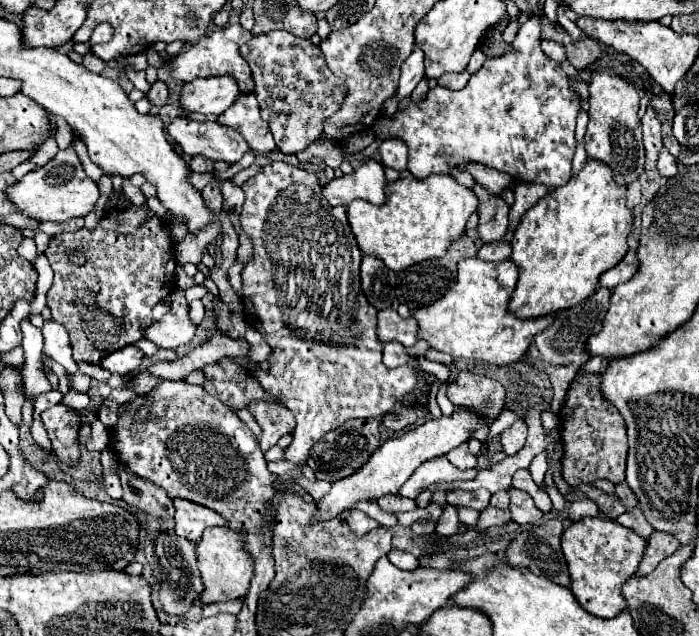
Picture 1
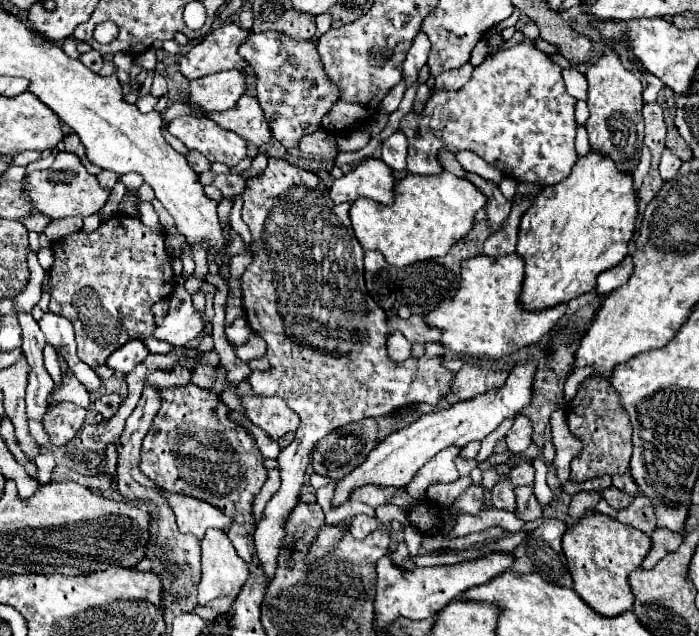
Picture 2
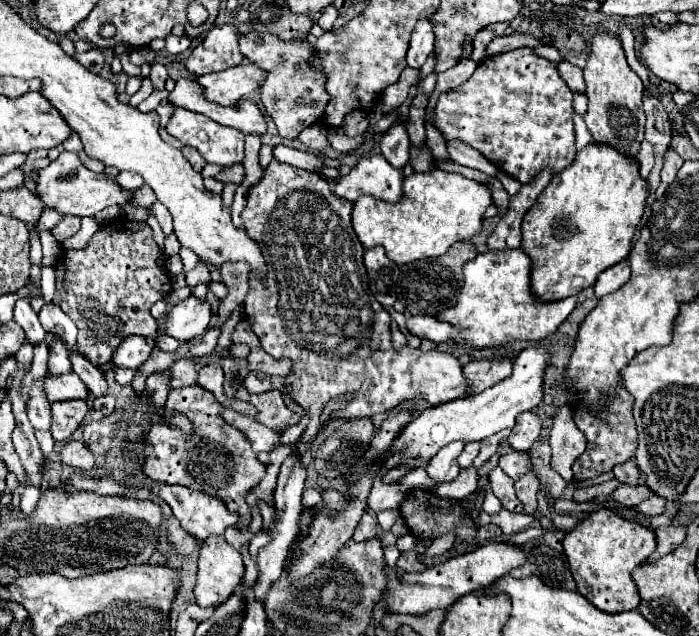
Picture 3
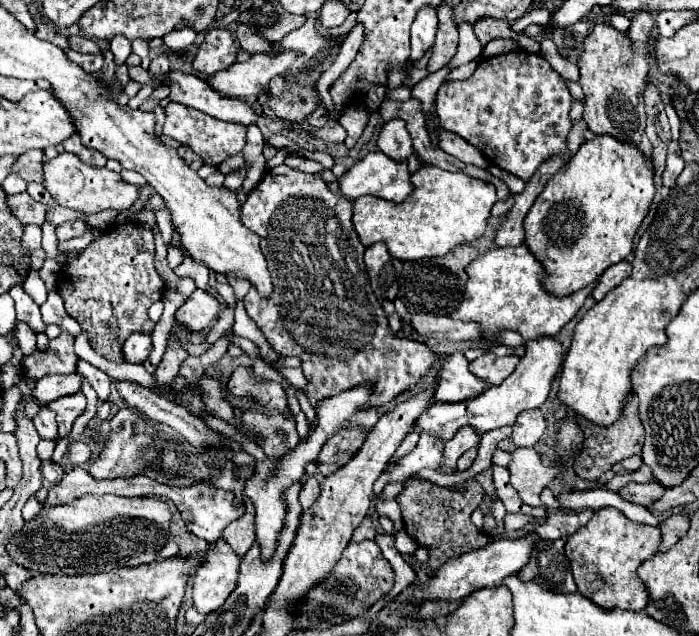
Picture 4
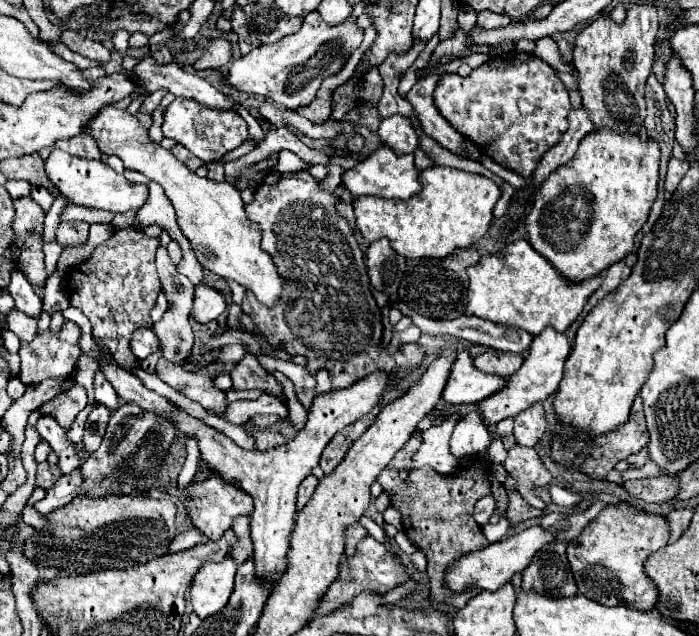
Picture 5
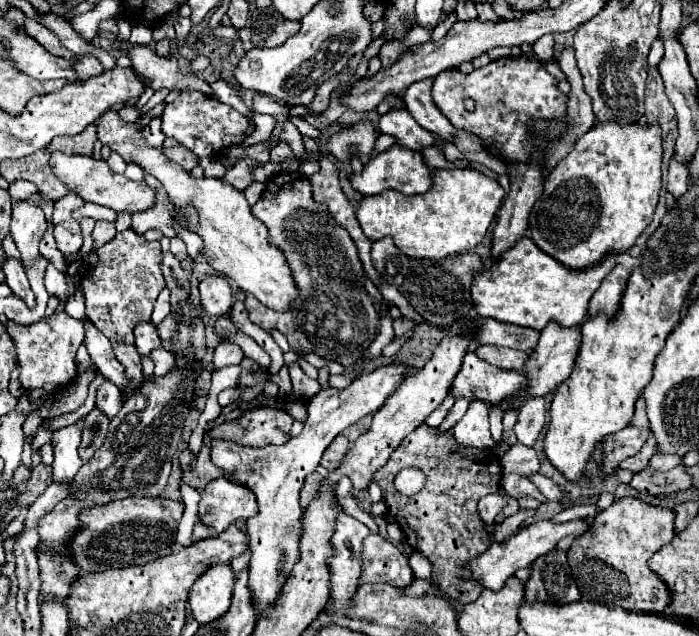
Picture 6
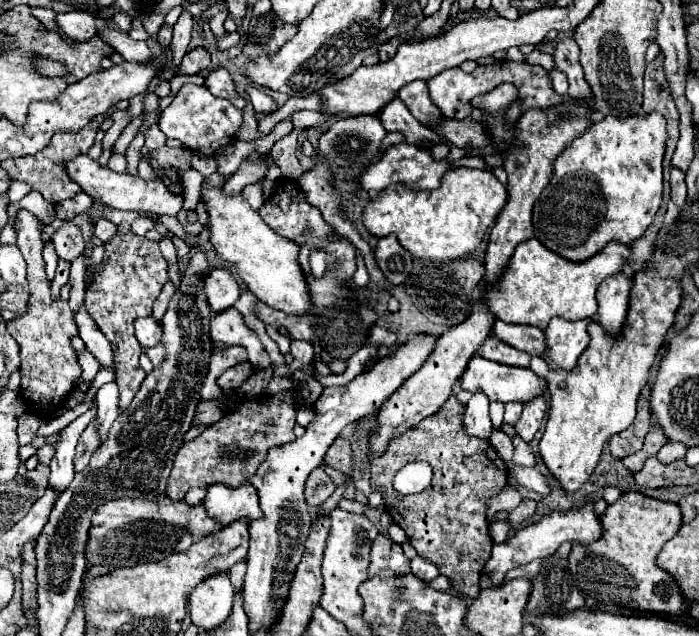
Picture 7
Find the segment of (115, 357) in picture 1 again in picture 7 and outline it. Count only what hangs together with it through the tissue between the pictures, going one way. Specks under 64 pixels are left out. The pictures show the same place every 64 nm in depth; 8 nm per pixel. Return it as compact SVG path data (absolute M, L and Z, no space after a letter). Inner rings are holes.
M146 316L146 318L138 318L134 322L136 326L136 338L140 342L140 346L146 350L150 346L156 346L162 338L162 326L154 316Z

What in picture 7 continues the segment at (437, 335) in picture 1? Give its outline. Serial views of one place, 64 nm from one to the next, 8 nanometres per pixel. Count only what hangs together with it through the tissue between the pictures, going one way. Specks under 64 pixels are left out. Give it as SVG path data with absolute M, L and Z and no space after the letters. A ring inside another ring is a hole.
M530 238L518 244L508 270L488 292L486 302L496 318L508 324L530 324L546 330L550 318L554 316L562 316L566 320L582 320L594 316L598 310L596 290L600 282L608 276L620 274L628 260L632 260L632 248L616 240L606 244L606 248L596 256L584 262L572 262L548 250L538 238Z

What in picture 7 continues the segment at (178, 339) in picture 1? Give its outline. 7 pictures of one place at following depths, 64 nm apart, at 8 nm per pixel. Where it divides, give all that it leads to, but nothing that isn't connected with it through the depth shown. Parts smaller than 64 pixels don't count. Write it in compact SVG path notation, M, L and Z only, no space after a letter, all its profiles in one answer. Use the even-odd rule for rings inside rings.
M214 268L208 274L204 290L208 296L210 308L214 312L222 312L222 310L234 306L236 300L240 298L240 284L232 276L232 272L224 270L224 268Z

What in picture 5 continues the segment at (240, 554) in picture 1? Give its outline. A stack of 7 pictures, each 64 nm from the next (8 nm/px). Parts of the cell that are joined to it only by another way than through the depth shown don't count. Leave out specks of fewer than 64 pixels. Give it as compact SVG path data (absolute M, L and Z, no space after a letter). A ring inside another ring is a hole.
M230 556L222 562L206 562L200 568L200 574L194 576L190 586L190 600L198 618L206 620L228 604L234 588L234 574L236 566Z

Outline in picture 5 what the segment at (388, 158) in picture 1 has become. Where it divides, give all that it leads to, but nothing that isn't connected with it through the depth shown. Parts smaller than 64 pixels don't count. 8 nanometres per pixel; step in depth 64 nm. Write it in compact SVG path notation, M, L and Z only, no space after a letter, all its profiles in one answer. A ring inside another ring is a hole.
M400 114L382 118L380 128L378 128L380 140L390 146L396 154L412 154L414 150L420 148L420 136L418 130L414 128L412 120Z

